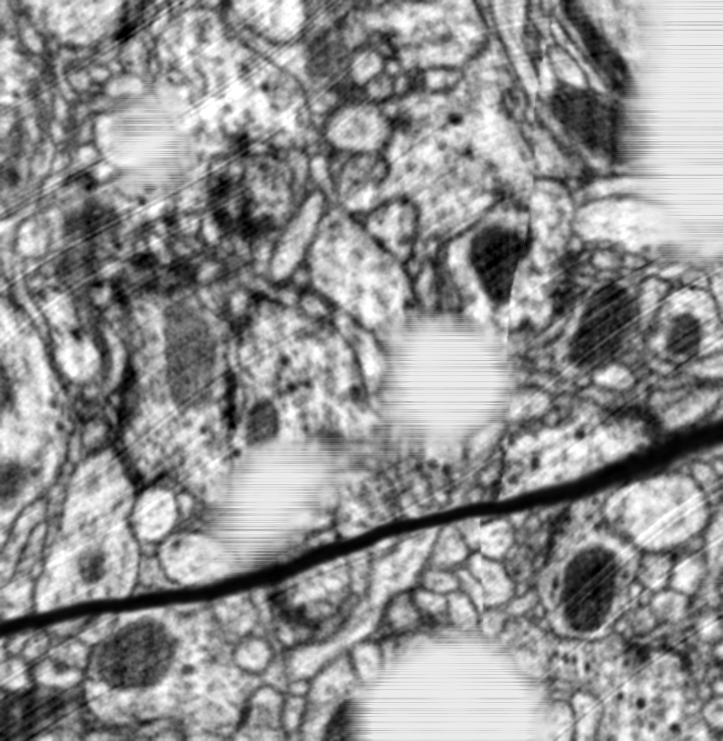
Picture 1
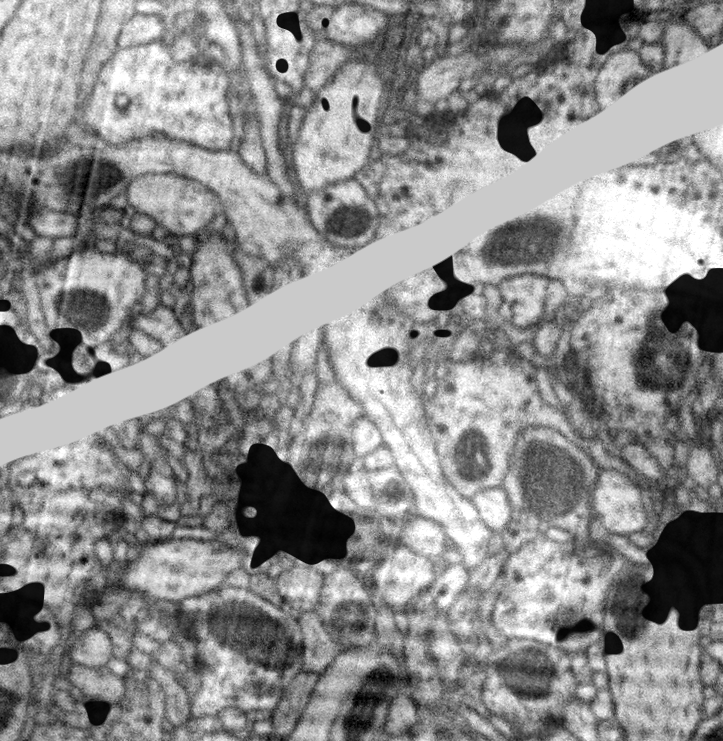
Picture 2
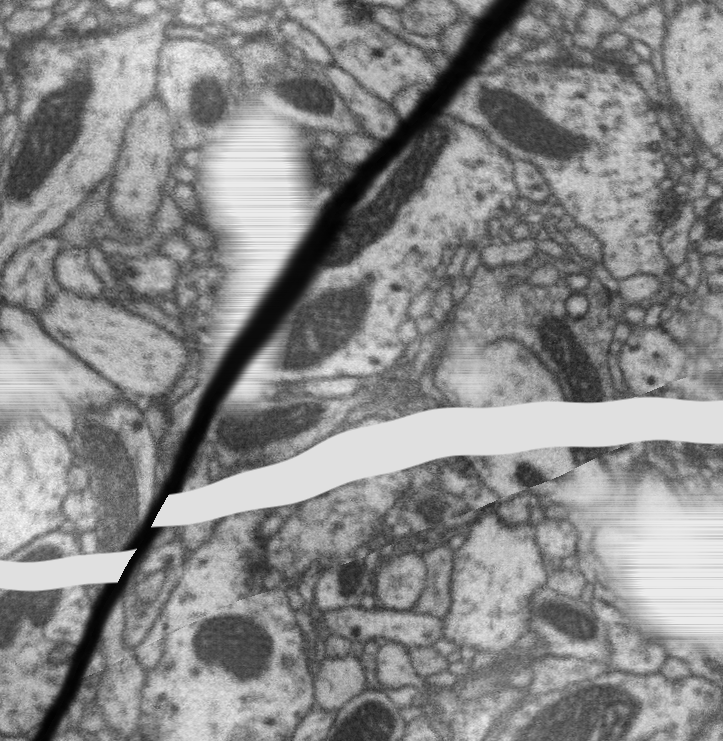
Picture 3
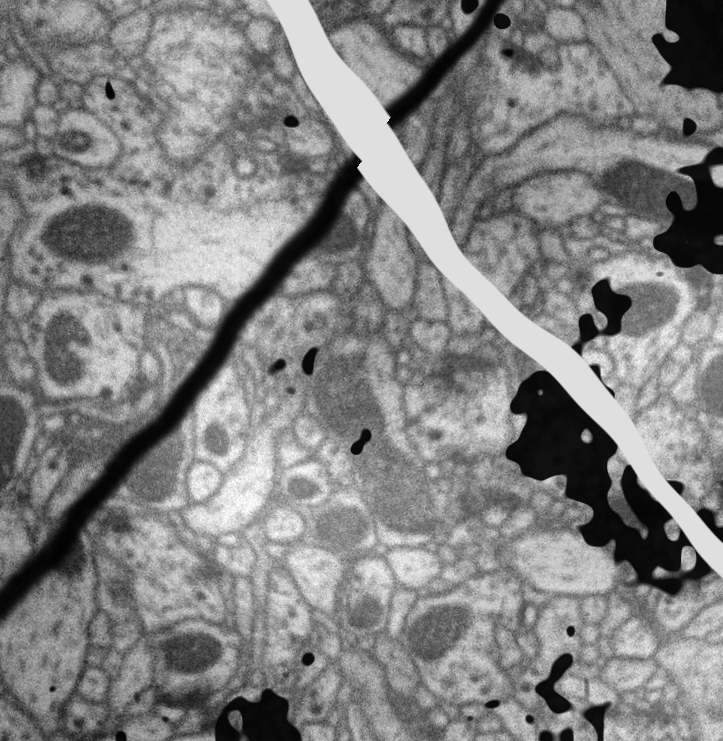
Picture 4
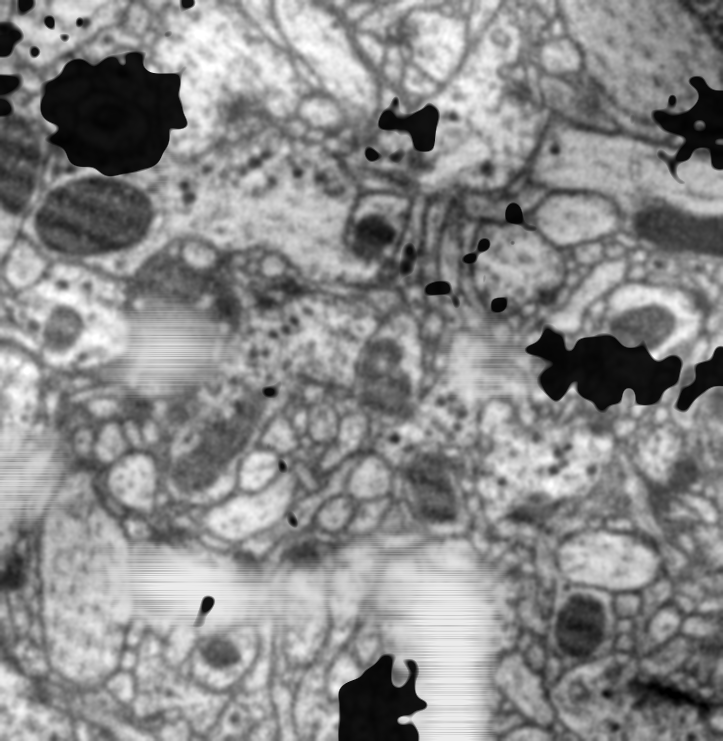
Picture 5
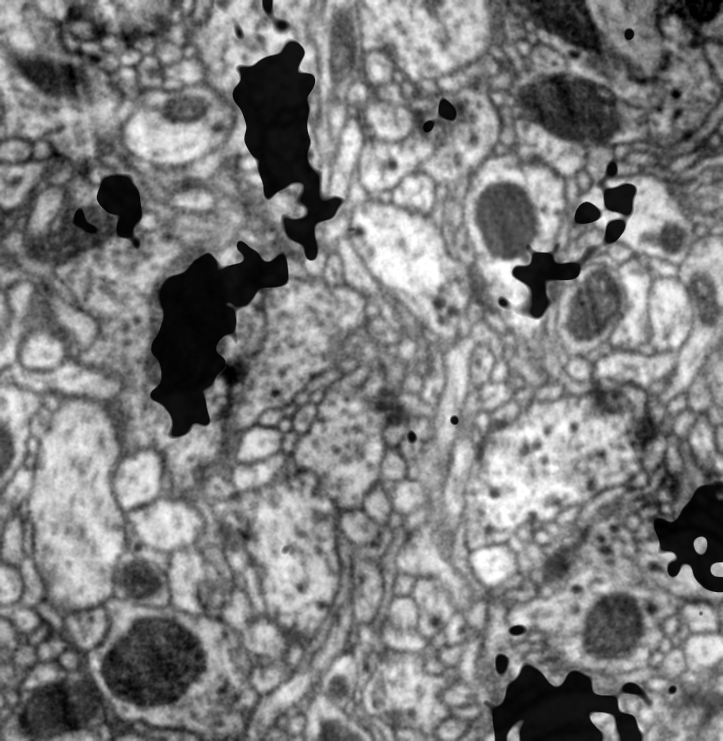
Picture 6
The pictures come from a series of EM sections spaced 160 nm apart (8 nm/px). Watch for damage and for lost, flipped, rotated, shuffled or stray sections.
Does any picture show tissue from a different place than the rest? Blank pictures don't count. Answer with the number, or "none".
3

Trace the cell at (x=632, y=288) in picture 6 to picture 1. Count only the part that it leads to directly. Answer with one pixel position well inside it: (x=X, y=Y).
(x=653, y=290)

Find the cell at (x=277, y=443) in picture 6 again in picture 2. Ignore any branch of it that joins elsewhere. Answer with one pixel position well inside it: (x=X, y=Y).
(x=490, y=506)

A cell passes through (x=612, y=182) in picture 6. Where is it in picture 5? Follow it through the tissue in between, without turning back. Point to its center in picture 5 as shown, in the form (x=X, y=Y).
(x=565, y=219)

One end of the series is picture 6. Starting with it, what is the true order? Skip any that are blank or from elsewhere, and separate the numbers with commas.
6, 1, 5, 4, 2

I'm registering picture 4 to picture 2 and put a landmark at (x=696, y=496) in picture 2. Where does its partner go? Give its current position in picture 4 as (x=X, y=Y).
(x=48, y=496)

